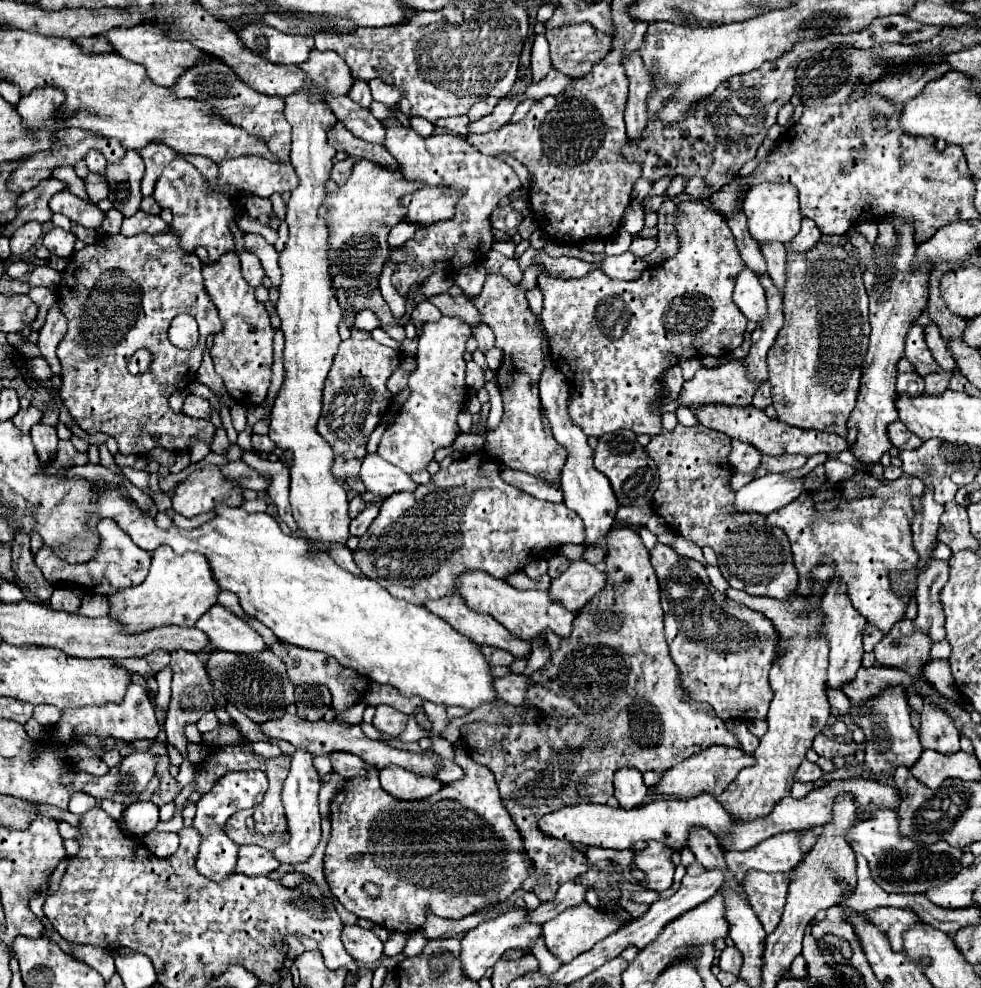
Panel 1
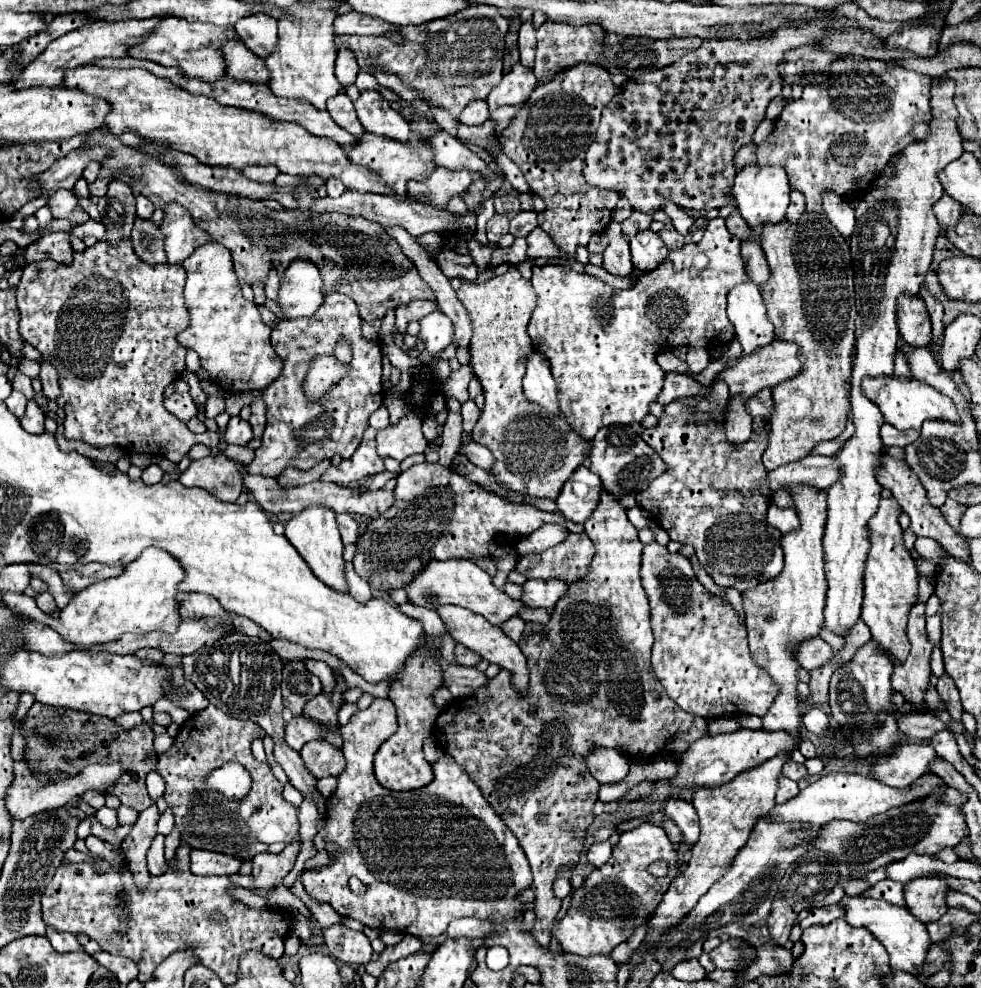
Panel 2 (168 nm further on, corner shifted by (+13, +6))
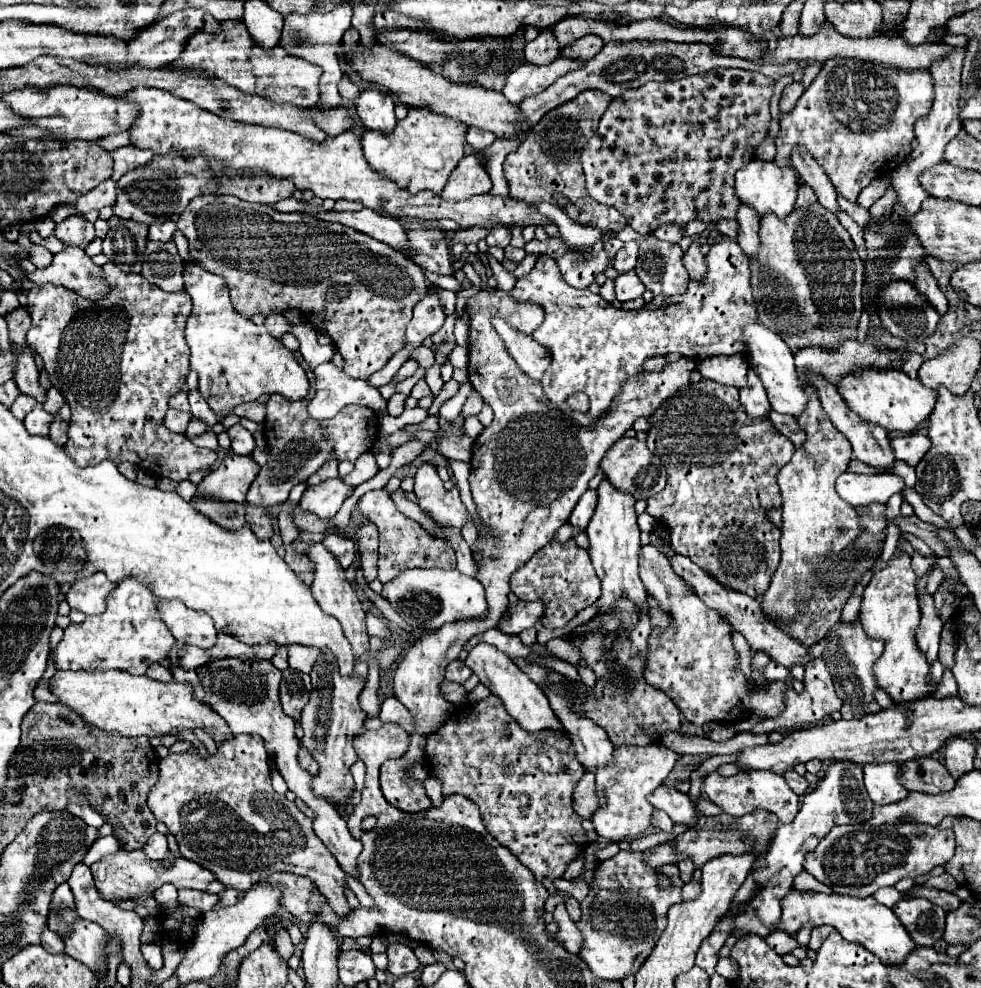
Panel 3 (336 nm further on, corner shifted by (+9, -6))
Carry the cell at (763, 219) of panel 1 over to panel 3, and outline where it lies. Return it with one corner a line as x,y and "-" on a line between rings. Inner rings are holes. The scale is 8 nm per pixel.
753,158
747,166
739,168
735,172
735,192
739,196
739,200
751,208
757,210
759,216
773,212
779,218
785,218
793,208
795,208
795,196
797,196
797,172
795,168
787,168
787,166
777,166
773,162
763,162

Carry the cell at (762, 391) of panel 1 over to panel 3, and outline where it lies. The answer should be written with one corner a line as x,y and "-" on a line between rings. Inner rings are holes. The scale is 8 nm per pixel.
771,412
769,414
769,420
773,422
773,426
777,428
777,432
781,432
783,436
787,436
795,448
801,448
803,442
805,442
805,432
799,428
797,420
793,416
785,416
785,414
779,414
779,412

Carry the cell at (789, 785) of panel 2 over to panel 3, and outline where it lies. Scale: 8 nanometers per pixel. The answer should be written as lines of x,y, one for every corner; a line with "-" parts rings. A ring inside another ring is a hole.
749,770
749,772
739,772
733,778
725,778
717,772
711,772
703,780
703,790
711,802
721,806
727,814
731,814
735,818
739,818
743,814
751,814
755,810
765,810
765,812
775,814
781,824
789,824
795,818
795,814
799,812
799,798
795,792
791,792
791,788
787,786
787,782
781,774

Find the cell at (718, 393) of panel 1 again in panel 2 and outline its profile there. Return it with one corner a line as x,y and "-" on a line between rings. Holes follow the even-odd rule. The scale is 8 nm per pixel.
773,340
771,344
757,348
751,354
743,354
741,358
737,358
735,366
727,366
725,370
721,370
713,382
725,382
729,386
729,396
753,396
755,392
763,390
763,388
773,388
775,384
789,380
791,376
795,376
799,372
799,362
797,362
797,348
791,342
781,342
781,340

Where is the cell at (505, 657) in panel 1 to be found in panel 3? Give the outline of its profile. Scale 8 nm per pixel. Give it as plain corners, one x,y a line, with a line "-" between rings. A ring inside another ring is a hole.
459,660
451,662
451,664
447,666
447,670
445,670
445,678
451,680
451,682
457,682
457,684
465,682
469,676
471,676
471,670
467,668
467,664
463,664
463,662
459,662

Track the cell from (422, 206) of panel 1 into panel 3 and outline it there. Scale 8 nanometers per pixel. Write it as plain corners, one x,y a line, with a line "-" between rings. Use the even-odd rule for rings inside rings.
465,156
449,176
449,182
441,196
447,200
463,200
475,194
487,194
489,190
491,178
487,176
483,160
479,160
477,156

